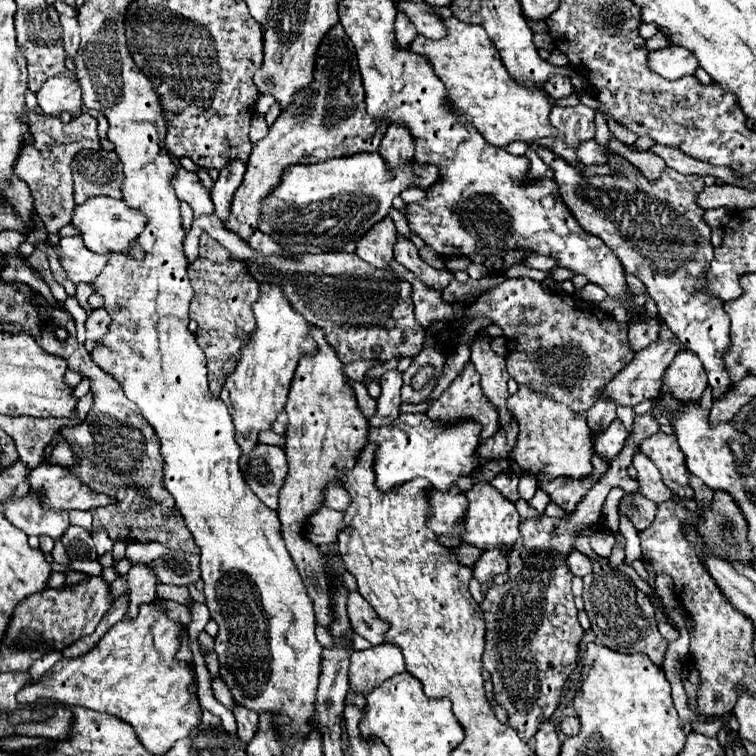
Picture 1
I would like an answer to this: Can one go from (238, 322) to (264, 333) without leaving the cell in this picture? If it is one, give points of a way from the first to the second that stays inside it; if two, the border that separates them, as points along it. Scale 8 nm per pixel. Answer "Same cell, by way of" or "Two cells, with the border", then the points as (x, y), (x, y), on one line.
Two cells, with the border (228, 377), (231, 375), (231, 372), (235, 371), (241, 348), (249, 343), (250, 333), (256, 326), (255, 315), (251, 306), (259, 298), (259, 283)

